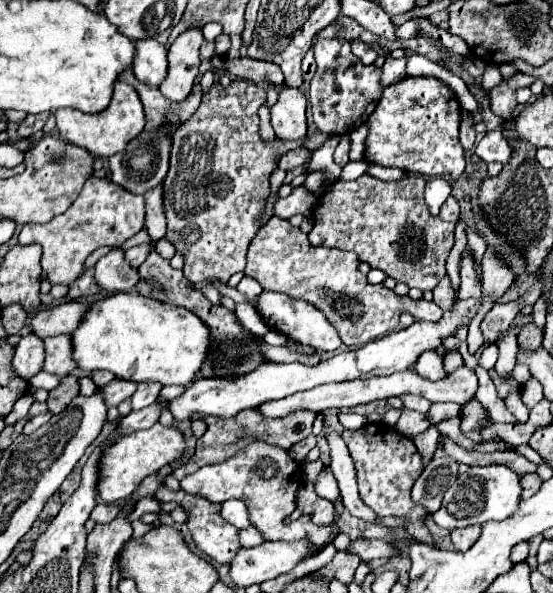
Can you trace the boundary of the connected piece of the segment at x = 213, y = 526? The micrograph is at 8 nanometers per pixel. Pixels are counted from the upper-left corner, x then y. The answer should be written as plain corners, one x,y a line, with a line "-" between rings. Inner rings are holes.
164,484
158,486
158,490
154,492
154,498
160,500
160,502
178,502
184,512
188,514
188,528
190,528
190,534
192,534
192,540
194,544
198,546
198,550
206,556
210,556
212,560
216,560
218,564
228,564
232,560
232,554
236,554
236,550
240,548
238,544
238,528
232,526
230,522
222,520
220,516
220,504
214,504
214,502
208,502
206,498
200,498
200,496
192,496
192,494
186,494
184,490
178,490
178,492
172,492
170,488
166,488

